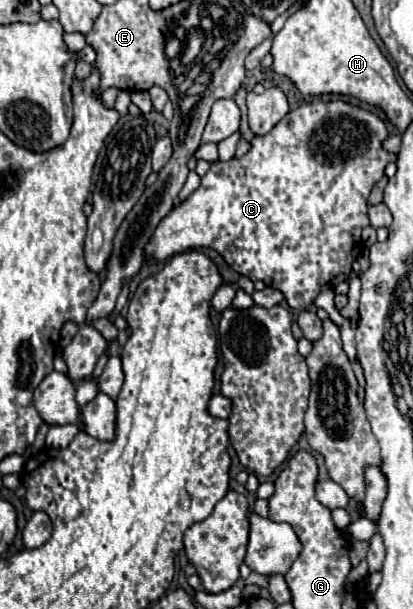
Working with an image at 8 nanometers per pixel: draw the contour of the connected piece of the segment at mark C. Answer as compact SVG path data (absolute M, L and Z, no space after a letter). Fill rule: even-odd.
M314 101L314 103L300 105L296 111L290 111L288 115L284 115L284 119L280 119L268 135L254 137L252 143L250 143L252 145L250 151L242 159L230 159L226 163L216 161L216 163L210 165L208 173L202 177L200 189L196 189L184 203L180 203L178 207L174 207L170 211L170 215L166 215L160 221L154 237L150 239L150 245L146 245L146 257L148 257L148 261L164 261L164 259L172 257L174 253L182 253L182 251L186 251L190 247L212 247L240 275L246 275L252 281L258 281L260 279L268 287L274 287L274 289L282 291L284 297L286 297L286 301L288 301L288 305L292 309L300 309L300 311L306 309L308 305L314 303L314 299L318 297L318 293L322 289L332 289L336 285L338 275L340 275L340 281L346 281L346 277L352 271L354 259L360 255L360 245L362 245L360 233L368 225L366 199L370 195L370 189L378 183L378 179L384 177L384 167L388 165L388 161L396 161L396 155L390 155L390 153L386 153L382 149L382 141L386 137L388 137L386 125L384 125L384 121L378 115L374 115L370 111L364 111L360 107L354 107L350 103L344 103L344 101L330 101L330 103Z

